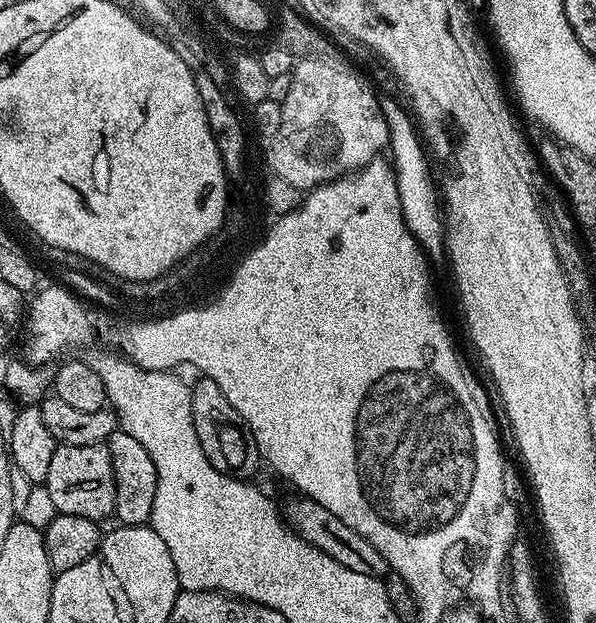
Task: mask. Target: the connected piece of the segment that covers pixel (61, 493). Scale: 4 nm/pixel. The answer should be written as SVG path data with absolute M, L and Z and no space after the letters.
M104 443L57 445L50 461L50 473L46 473L43 486L48 488L50 501L54 501L57 512L62 515L104 521L107 515L111 516L116 510L114 465L110 465L110 453Z

